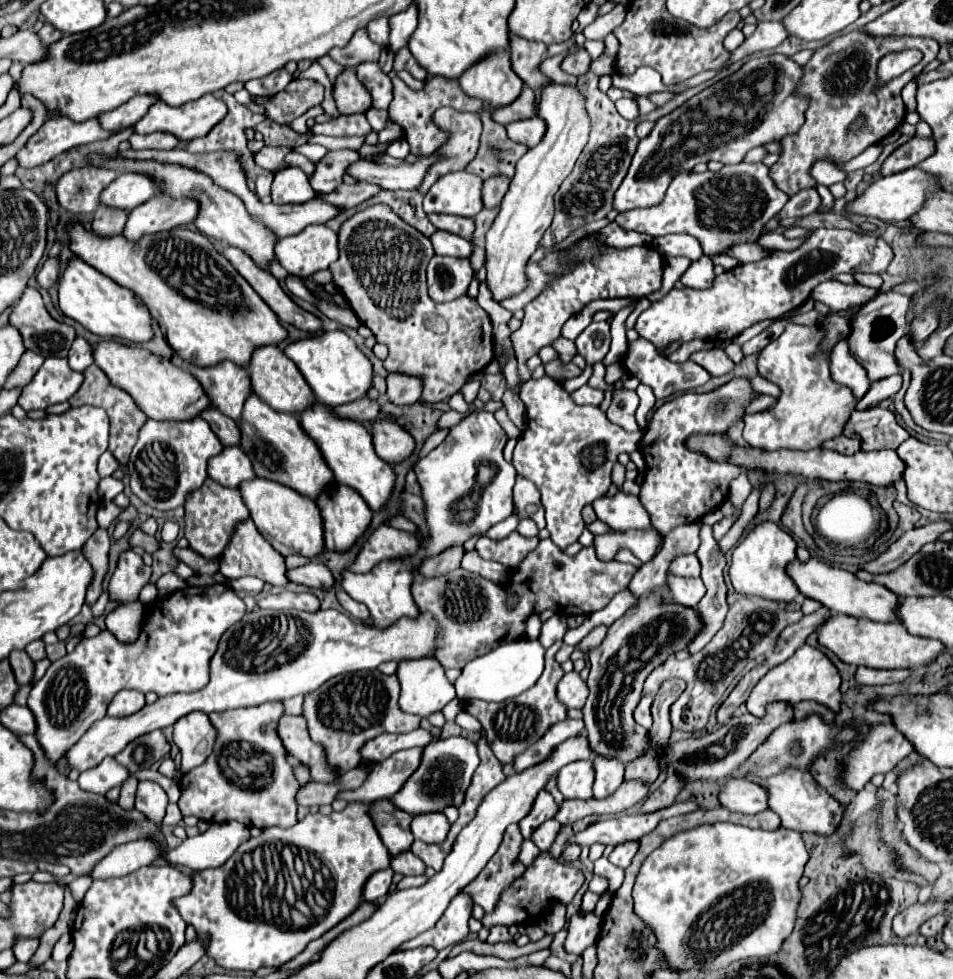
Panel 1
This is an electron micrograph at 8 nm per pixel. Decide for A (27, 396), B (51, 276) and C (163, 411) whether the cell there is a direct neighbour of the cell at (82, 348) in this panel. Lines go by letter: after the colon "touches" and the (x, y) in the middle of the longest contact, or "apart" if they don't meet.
A: touches (72, 367)
B: apart
C: touches (93, 354)

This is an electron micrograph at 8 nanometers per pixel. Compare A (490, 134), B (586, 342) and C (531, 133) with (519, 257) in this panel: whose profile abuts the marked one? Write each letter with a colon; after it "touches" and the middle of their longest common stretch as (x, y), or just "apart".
A: touches (517, 162)
B: apart
C: touches (542, 135)

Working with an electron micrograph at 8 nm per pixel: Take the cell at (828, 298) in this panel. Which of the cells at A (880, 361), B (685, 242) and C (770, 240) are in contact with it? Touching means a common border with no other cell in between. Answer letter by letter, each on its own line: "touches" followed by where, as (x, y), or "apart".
A: touches (870, 299)
B: apart
C: apart

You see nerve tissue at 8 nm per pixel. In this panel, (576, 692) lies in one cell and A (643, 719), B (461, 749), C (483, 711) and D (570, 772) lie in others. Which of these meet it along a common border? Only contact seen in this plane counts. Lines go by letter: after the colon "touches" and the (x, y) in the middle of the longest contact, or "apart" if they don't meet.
A: apart
B: apart
C: touches (557, 696)
D: apart

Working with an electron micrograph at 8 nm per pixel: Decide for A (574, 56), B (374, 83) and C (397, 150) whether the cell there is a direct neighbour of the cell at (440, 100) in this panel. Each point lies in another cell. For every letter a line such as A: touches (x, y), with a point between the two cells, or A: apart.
A: apart
B: touches (392, 93)
C: touches (407, 143)

